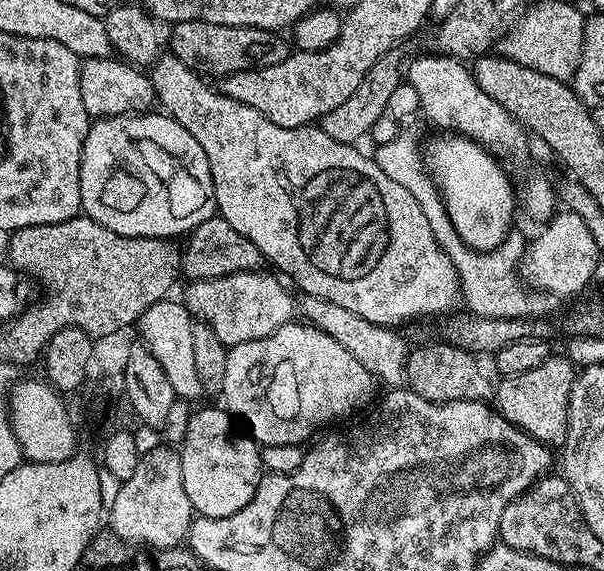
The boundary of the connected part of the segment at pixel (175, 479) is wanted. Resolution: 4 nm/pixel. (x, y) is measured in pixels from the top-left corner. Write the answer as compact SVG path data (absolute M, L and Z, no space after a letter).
M160 444L154 450L146 449L139 460L139 468L131 475L131 480L121 483L119 494L111 507L113 513L112 533L118 534L124 542L132 542L150 548L181 546L188 539L189 528L193 524L195 511L187 492L183 488L183 464L180 453L172 445Z

